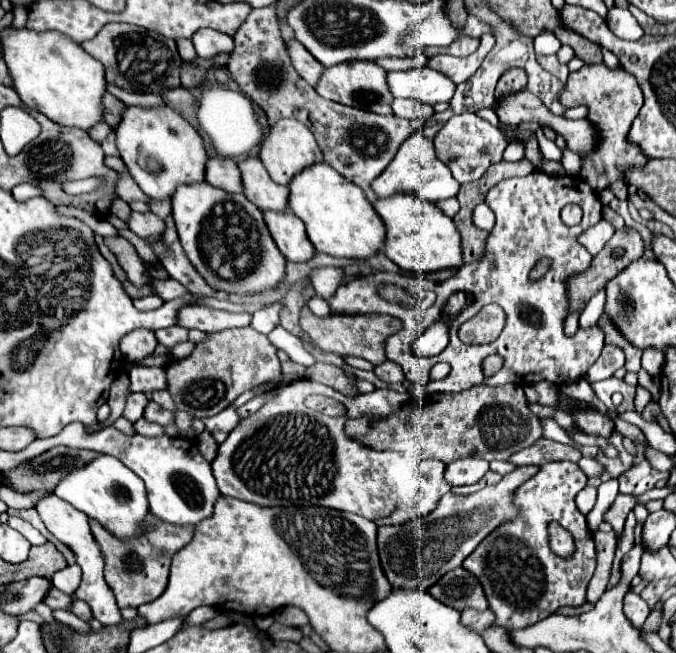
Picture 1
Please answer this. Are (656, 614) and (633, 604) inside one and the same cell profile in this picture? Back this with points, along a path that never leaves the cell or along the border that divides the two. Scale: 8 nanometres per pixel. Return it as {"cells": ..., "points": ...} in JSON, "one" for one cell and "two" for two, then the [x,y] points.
{"cells":"two","points":[[641,630],[642,626],[645,624],[645,621],[648,619],[648,616],[650,615],[651,609]]}

